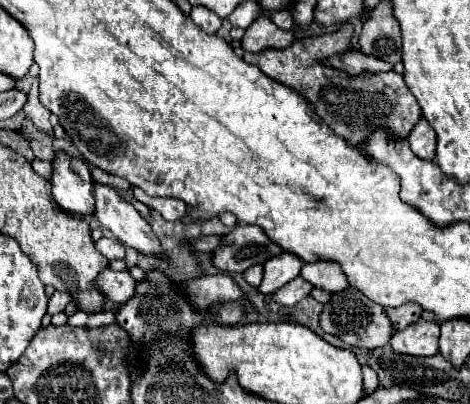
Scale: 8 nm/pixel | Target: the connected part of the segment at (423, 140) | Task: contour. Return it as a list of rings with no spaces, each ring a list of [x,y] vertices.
[[[421,118],[415,126],[415,130],[409,134],[409,146],[415,156],[423,160],[433,160],[435,158],[435,148],[437,148],[437,136],[435,130]]]

